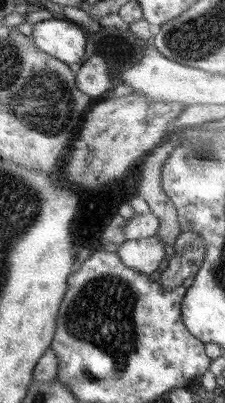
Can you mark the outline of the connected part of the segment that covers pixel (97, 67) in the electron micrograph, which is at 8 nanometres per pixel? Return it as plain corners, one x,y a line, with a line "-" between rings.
95,53
76,72
77,87
93,100
102,99
107,95
107,86
111,80
107,62

